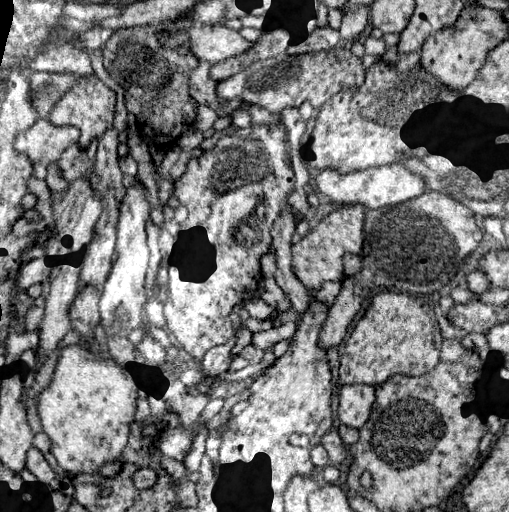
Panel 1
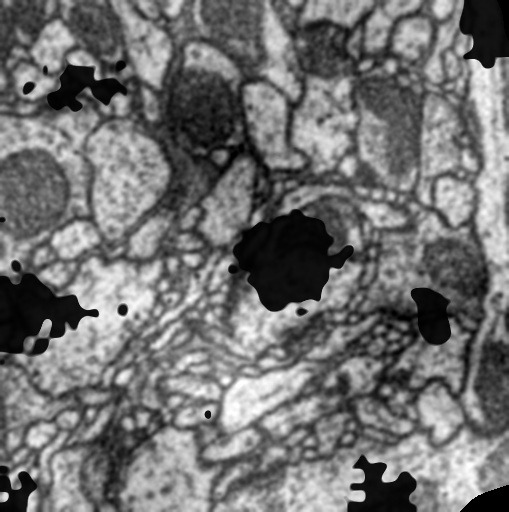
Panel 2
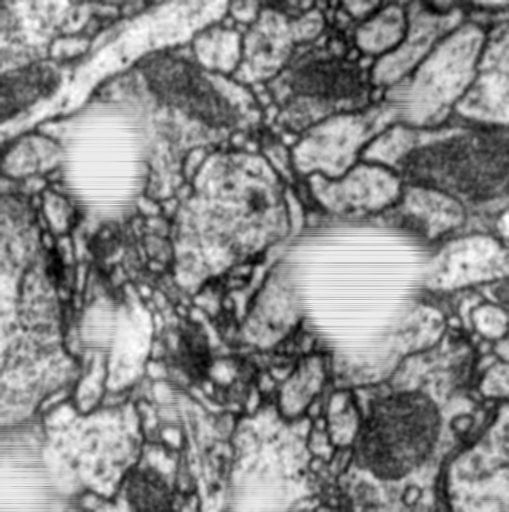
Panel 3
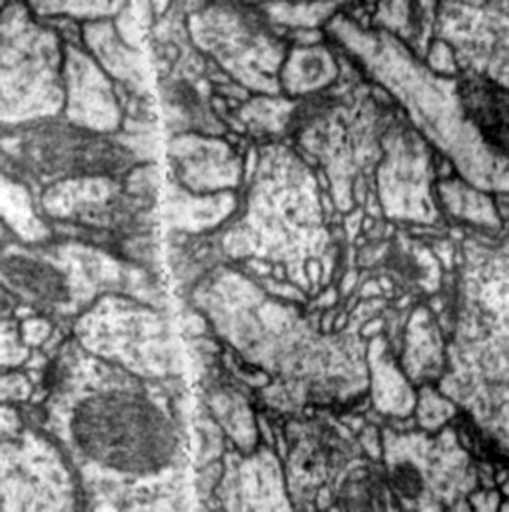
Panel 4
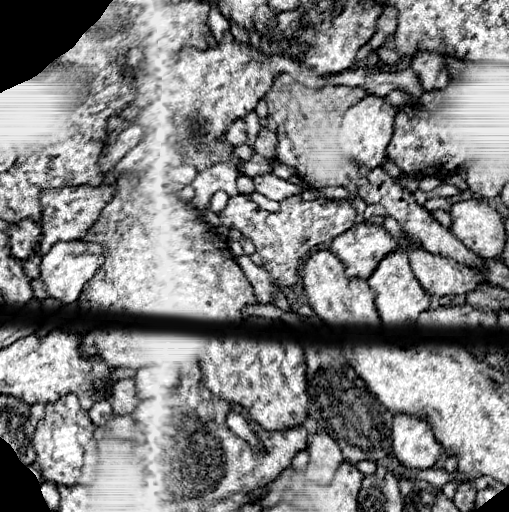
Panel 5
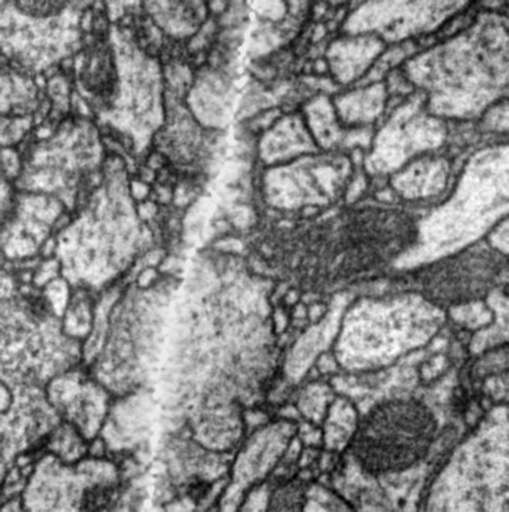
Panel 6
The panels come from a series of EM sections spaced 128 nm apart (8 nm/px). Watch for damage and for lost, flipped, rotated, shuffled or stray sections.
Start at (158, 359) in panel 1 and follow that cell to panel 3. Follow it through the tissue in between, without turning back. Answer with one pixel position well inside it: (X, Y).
(209, 440)

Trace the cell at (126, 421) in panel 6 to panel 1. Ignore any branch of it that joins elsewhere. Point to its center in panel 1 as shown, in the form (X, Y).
(123, 298)

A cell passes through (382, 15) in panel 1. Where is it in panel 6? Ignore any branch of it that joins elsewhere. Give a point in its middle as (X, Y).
(351, 59)

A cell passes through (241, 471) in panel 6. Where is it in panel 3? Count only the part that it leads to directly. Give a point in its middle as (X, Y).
(295, 394)

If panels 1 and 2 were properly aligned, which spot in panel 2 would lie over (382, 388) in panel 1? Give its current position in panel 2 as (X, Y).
(81, 200)

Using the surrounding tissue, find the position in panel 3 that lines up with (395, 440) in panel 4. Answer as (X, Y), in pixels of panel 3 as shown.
(119, 435)

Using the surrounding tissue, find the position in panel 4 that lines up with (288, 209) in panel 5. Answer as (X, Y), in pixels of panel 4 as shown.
(300, 204)

